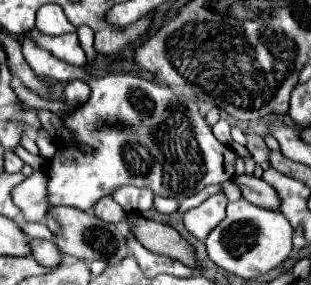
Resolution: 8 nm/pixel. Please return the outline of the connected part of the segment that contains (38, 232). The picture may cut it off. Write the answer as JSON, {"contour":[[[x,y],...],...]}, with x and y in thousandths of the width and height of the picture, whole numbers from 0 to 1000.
{"contour":[[[61,779],[61,800],[93,828],[93,835],[132,835],[132,842],[170,842],[170,821],[145,786],[100,786],[100,779]]]}

